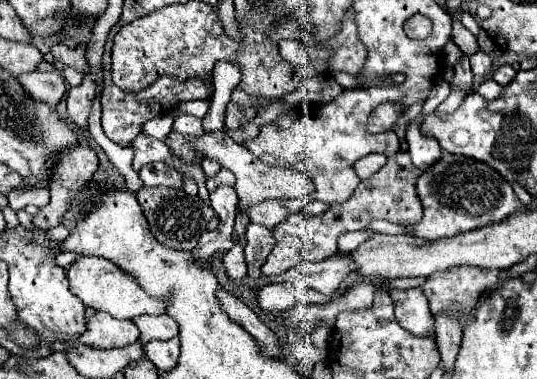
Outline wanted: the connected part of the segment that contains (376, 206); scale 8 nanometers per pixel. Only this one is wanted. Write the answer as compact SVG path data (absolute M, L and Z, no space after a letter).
M397 153L395 157L389 157L387 163L375 175L363 179L359 183L357 191L353 193L353 197L349 197L349 201L345 201L337 207L329 207L323 215L307 215L307 213L289 215L283 223L279 223L273 229L277 245L271 251L271 255L267 257L265 265L261 267L261 273L271 277L271 275L285 273L297 261L325 261L327 257L335 255L337 237L341 233L363 229L369 221L379 219L379 217L389 219L393 223L403 223L403 225L417 223L423 215L421 201L415 193L415 181L417 181L419 173L421 173L421 169L417 169L411 163L409 153Z

